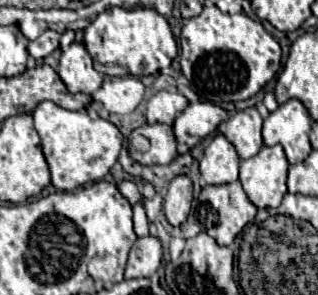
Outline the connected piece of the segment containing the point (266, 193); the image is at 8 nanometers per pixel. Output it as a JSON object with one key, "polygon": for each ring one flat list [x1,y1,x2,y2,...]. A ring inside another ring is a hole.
{"polygon":[[265,145,255,157,241,161,239,181,255,207,279,207,287,193,287,167,281,145]]}

